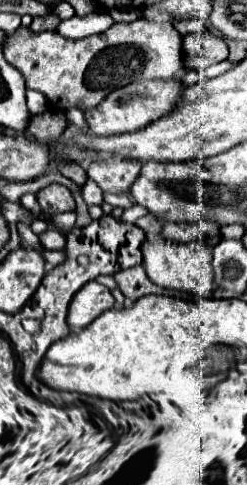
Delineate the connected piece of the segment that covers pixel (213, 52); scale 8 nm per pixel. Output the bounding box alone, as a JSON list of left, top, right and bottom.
[183,29,227,69]

